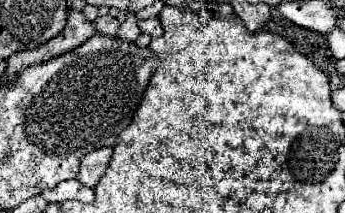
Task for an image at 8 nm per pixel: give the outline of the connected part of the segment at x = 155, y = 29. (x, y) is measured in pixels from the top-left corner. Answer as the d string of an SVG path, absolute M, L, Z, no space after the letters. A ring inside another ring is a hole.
M149 17L149 19L141 21L139 27L141 27L143 33L149 33L151 37L159 37L159 35L163 35L163 25L159 23L159 17Z

